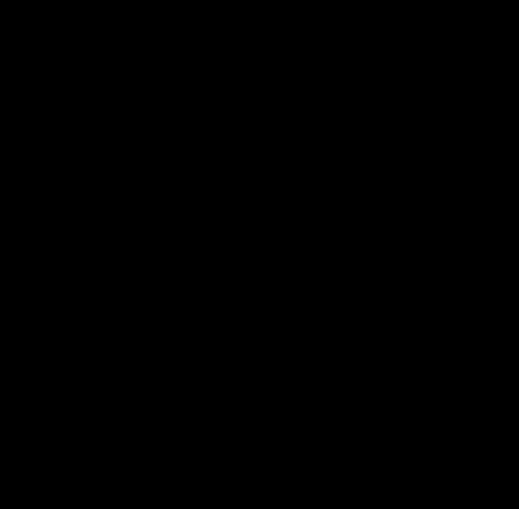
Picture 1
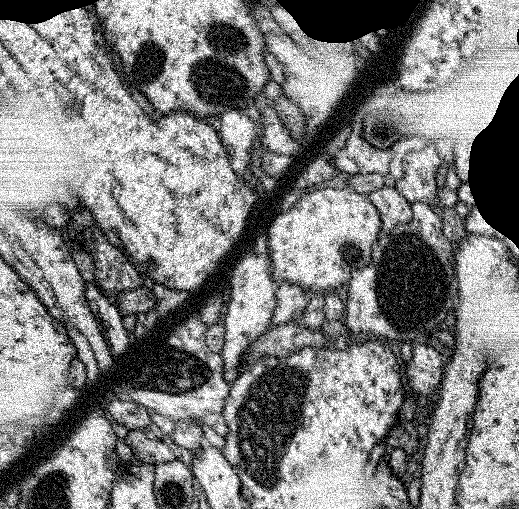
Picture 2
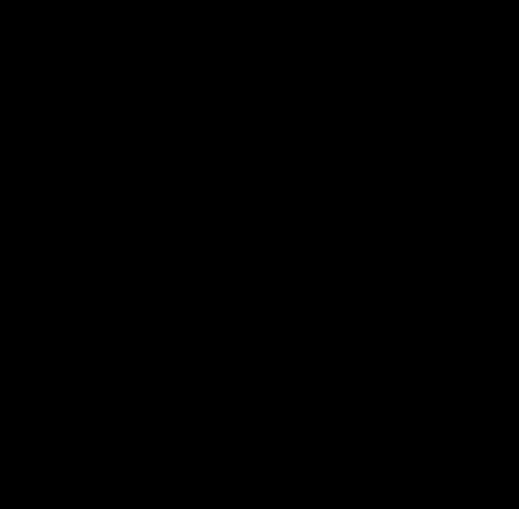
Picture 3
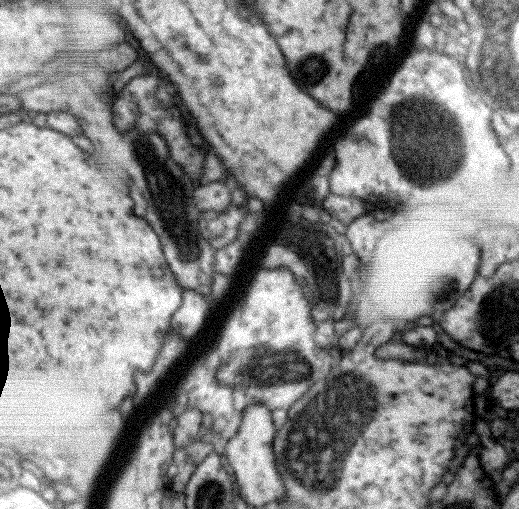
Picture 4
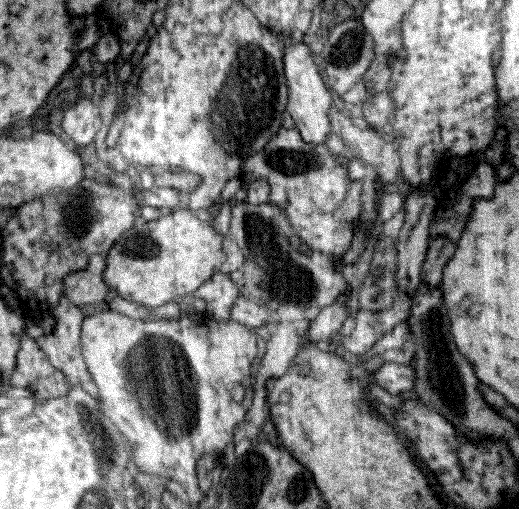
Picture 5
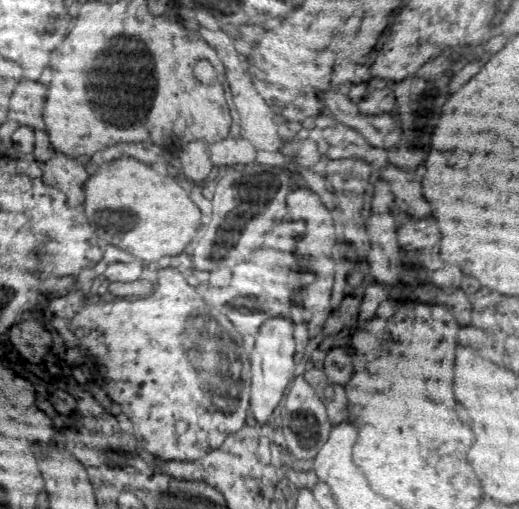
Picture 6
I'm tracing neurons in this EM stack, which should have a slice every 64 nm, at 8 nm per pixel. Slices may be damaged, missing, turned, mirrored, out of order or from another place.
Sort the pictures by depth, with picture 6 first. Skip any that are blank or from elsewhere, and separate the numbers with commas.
6, 5, 4, 2

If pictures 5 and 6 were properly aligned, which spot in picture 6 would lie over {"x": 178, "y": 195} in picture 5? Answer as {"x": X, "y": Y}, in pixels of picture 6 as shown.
{"x": 140, "y": 276}

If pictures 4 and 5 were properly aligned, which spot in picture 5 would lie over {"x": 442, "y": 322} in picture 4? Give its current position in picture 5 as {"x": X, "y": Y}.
{"x": 137, "y": 209}

